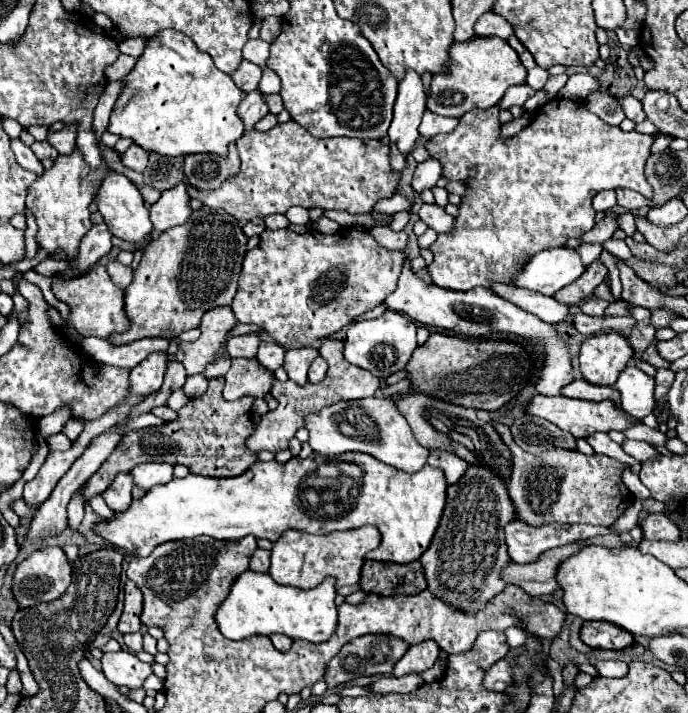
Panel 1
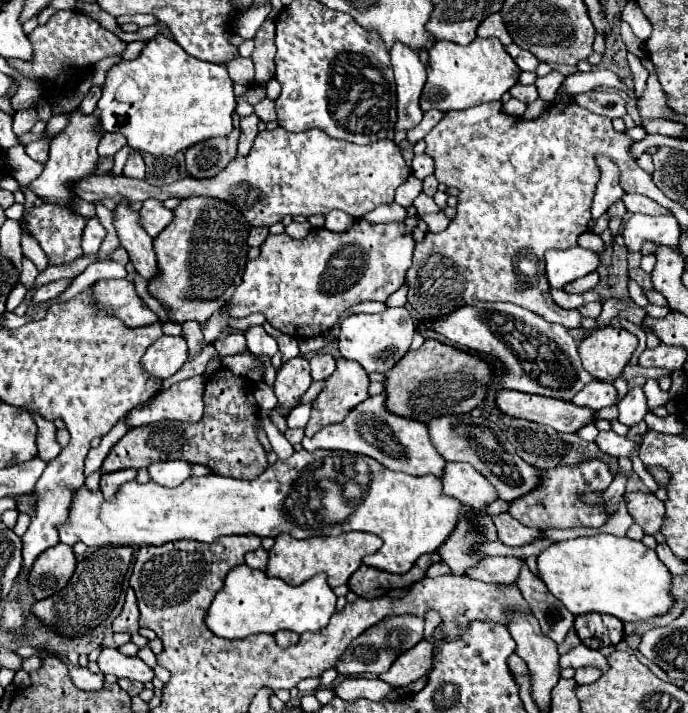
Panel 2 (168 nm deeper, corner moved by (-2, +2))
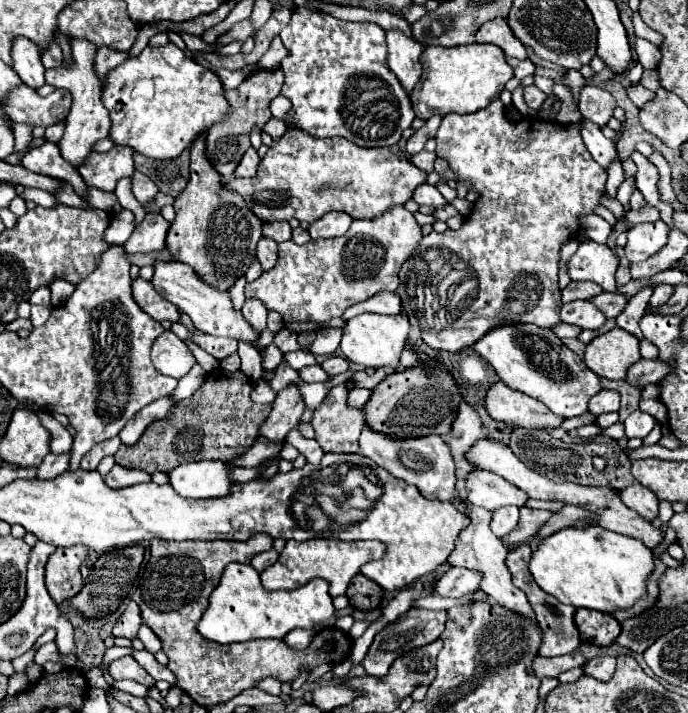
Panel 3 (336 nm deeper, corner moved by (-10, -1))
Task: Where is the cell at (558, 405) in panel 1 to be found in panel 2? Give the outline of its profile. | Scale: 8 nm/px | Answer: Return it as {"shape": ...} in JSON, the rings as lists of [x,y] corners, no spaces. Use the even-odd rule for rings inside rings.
{"shape":[[[501,390],[497,394],[497,406],[501,412],[513,416],[513,418],[525,418],[531,422],[539,422],[545,426],[551,426],[559,432],[577,432],[579,428],[593,424],[595,422],[595,410],[587,410],[587,406],[575,406],[573,402],[563,402],[557,398],[547,398],[547,396],[531,396],[525,392],[513,392],[513,390]]]}

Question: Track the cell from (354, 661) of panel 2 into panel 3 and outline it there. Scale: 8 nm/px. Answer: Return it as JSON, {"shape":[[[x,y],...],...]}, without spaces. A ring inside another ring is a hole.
{"shape":[[[411,607],[407,613],[403,613],[397,621],[393,621],[391,625],[387,625],[381,633],[375,635],[365,659],[361,661],[361,665],[365,667],[367,675],[373,677],[383,677],[387,675],[391,663],[405,651],[411,651],[415,647],[423,647],[427,643],[433,643],[435,639],[439,639],[439,635],[445,629],[445,621],[447,621],[447,611],[431,611],[431,609],[421,609],[421,607]]]}

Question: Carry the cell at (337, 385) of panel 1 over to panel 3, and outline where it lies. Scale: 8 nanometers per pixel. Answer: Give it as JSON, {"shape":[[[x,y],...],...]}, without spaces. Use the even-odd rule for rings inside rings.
{"shape":[[[331,389],[315,409],[313,427],[325,453],[357,453],[359,435],[365,427],[363,411],[347,407],[347,389]]]}

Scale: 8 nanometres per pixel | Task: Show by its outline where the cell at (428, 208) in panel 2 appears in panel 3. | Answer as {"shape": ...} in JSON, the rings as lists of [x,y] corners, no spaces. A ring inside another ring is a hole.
{"shape":[[[419,185],[415,191],[413,191],[413,201],[417,201],[419,205],[435,205],[437,209],[441,209],[447,201],[445,197],[439,193],[439,189],[435,185]]]}

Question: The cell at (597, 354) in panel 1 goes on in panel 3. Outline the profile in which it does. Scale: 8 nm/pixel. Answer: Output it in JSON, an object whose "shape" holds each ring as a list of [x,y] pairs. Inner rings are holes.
{"shape":[[[619,327],[611,329],[605,335],[595,337],[585,349],[585,365],[593,373],[597,373],[599,377],[605,377],[605,379],[623,379],[629,365],[637,363],[639,359],[641,359],[641,355],[639,355],[639,339],[635,335],[631,335],[631,333],[627,333],[625,329],[619,329]]]}

